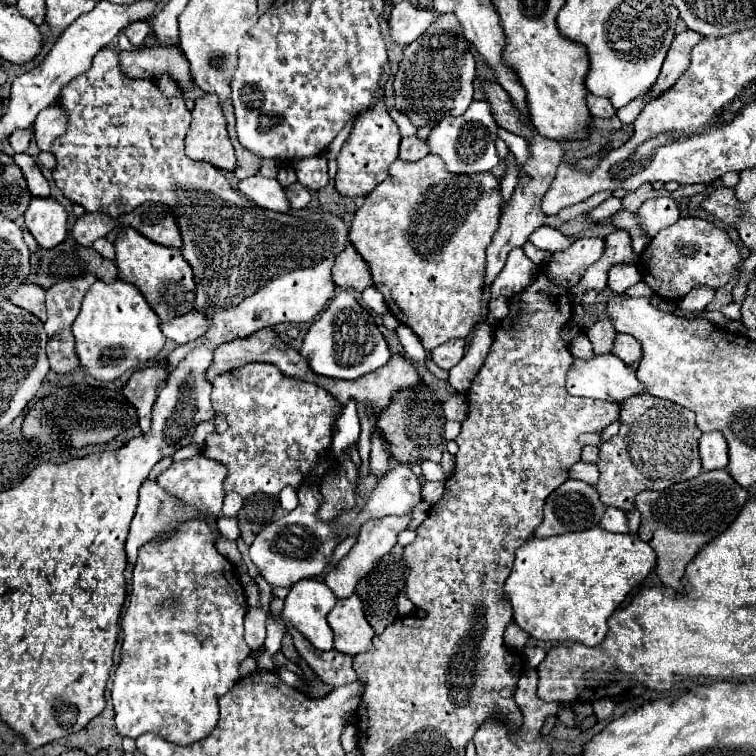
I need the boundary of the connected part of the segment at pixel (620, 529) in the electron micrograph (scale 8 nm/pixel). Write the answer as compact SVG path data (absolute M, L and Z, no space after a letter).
M606 508L604 520L600 522L600 528L614 532L614 534L628 534L628 518L624 510L618 508Z

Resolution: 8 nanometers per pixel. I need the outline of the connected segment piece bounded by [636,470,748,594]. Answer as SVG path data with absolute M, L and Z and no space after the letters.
M710 470L702 472L696 478L674 484L662 492L642 490L636 494L636 506L642 514L642 522L638 528L638 538L648 542L656 552L654 572L662 580L662 584L672 586L678 594L682 594L682 574L686 564L698 554L698 550L726 530L728 524L740 514L746 504L748 492L732 480L726 470Z

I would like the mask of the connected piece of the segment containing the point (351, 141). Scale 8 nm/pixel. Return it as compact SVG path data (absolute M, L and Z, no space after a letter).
M380 100L372 110L366 110L356 118L354 128L344 142L340 154L338 154L338 174L336 174L336 190L346 198L366 196L370 194L384 178L388 176L390 164L398 158L398 146L400 146L400 132L394 120L390 118L384 100Z

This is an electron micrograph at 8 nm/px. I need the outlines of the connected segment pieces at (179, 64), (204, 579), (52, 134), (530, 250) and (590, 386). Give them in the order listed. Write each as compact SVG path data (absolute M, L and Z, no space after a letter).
M154 42L152 48L120 52L120 64L124 74L130 78L152 78L158 80L162 74L168 74L184 92L188 92L194 82L188 70L188 62L178 46L162 48Z
M198 454L190 460L182 460L182 462L174 462L164 474L160 474L160 478L156 480L162 488L166 488L170 494L176 494L180 500L196 506L196 508L202 508L206 510L210 516L208 518L194 518L194 520L188 520L184 524L180 524L180 528L176 530L176 534L164 542L152 542L148 546L144 546L144 550L140 550L140 556L138 556L138 562L136 562L136 568L132 570L132 592L130 592L130 600L128 600L128 610L122 618L122 630L124 630L124 640L122 640L122 660L120 660L120 666L116 670L116 678L114 678L114 686L112 686L112 702L114 702L114 722L116 722L116 728L118 728L118 734L120 736L130 736L130 738L138 738L140 734L146 734L146 732L152 732L152 734L160 734L164 736L168 742L172 744L178 744L178 746L188 746L188 744L194 744L196 740L202 740L206 738L216 722L218 722L218 698L222 694L226 694L236 680L240 680L240 662L244 658L250 656L250 648L248 644L244 642L244 616L246 616L246 610L248 610L248 604L246 604L246 596L244 596L244 588L242 584L238 582L238 576L236 576L236 568L230 560L226 560L222 554L218 554L218 550L214 548L214 540L216 540L216 516L220 514L222 510L222 500L224 500L224 480L228 476L228 470L222 462L218 460L212 460L204 454Z
M50 106L38 114L34 120L34 140L40 150L48 150L52 142L64 134L66 114L58 106Z
M526 242L523 246L523 250L525 254L530 258L536 265L541 265L542 262L547 263L552 254L545 250L537 249L532 243Z
M608 354L604 358L594 356L592 360L584 362L580 358L574 358L574 366L572 372L568 372L568 382L566 382L566 390L572 396L588 396L588 398L596 398L596 400L606 400L606 402L616 402L622 404L624 400L628 400L630 396L636 394L644 394L646 386L636 378L636 372L626 366L618 356Z

